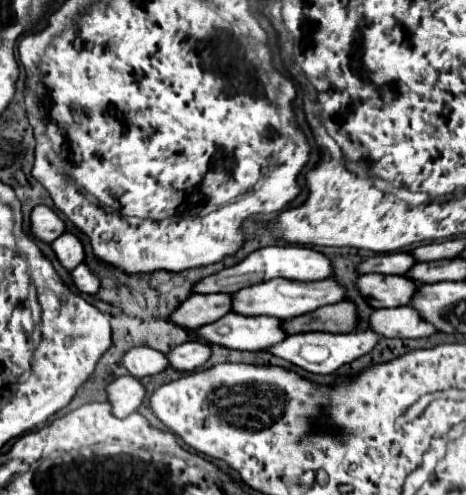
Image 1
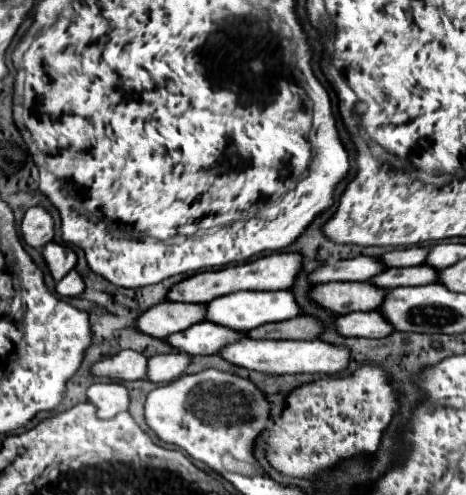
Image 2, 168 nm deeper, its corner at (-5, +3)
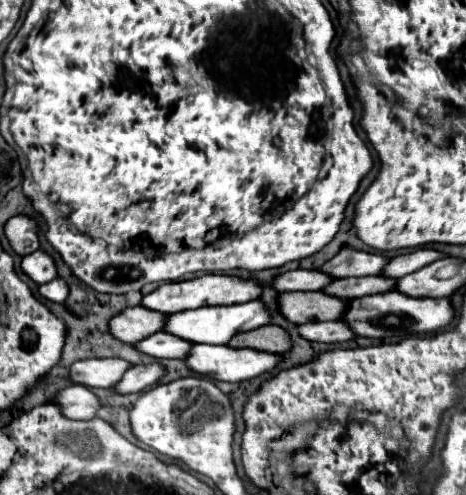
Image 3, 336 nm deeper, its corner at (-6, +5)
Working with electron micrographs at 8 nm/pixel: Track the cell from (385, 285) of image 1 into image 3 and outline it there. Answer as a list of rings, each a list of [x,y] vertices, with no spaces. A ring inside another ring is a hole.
[[[283,292],[279,294],[279,308],[295,324],[339,320],[347,310],[349,300],[327,296],[325,292]]]

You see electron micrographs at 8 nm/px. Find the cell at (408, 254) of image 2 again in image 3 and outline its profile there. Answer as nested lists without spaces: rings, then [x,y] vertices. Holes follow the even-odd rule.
[[[343,248],[337,256],[333,256],[329,262],[321,266],[323,272],[329,272],[335,278],[347,278],[347,276],[373,276],[381,274],[387,266],[389,258],[381,254],[371,252],[359,252],[353,248]]]

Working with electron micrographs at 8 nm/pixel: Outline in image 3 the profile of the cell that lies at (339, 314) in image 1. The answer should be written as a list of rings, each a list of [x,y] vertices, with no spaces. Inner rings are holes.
[[[269,324],[263,328],[255,328],[251,332],[235,334],[229,340],[229,346],[233,346],[233,348],[259,348],[259,350],[267,350],[267,352],[275,352],[275,354],[279,354],[279,352],[285,354],[291,350],[293,340],[285,328]]]

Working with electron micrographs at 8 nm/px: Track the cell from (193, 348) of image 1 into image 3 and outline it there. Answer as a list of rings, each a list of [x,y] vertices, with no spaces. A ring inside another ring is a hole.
[[[151,362],[151,364],[137,364],[129,368],[129,372],[123,376],[123,380],[115,386],[117,392],[121,394],[131,394],[131,392],[141,392],[153,384],[157,384],[165,376],[165,366],[161,362]]]

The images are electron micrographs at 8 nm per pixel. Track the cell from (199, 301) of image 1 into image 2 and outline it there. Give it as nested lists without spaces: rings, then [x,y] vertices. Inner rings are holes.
[[[160,302],[148,308],[136,320],[138,332],[150,334],[152,338],[166,338],[174,332],[186,330],[188,326],[202,322],[204,304],[182,304],[182,302]]]

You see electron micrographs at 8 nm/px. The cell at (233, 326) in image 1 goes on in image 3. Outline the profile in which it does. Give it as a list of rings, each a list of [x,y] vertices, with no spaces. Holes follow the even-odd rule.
[[[161,330],[135,346],[157,360],[163,360],[163,358],[187,358],[193,344],[189,340],[179,340],[179,336],[171,336],[169,332]]]

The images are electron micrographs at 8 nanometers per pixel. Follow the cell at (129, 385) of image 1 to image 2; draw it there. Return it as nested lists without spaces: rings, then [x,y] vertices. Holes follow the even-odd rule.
[[[96,382],[86,390],[86,398],[96,406],[98,418],[114,418],[128,410],[128,390],[118,382]]]

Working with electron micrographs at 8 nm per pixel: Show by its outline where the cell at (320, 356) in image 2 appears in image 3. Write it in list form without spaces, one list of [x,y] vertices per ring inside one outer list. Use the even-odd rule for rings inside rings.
[[[197,344],[191,348],[191,352],[187,356],[187,366],[197,374],[205,374],[205,376],[211,376],[217,380],[243,382],[243,380],[251,380],[255,376],[275,370],[281,360],[283,360],[283,354],[263,352],[263,350],[255,350],[255,348],[233,348],[227,344]]]

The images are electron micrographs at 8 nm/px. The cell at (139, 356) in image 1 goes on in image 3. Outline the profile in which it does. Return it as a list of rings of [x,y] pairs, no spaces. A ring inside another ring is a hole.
[[[87,358],[71,366],[71,380],[87,388],[111,388],[129,368],[131,362],[123,358]]]

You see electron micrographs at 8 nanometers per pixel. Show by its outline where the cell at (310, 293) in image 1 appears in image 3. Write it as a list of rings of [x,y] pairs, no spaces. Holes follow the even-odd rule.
[[[249,300],[245,304],[231,306],[203,306],[187,312],[177,312],[167,318],[165,332],[171,332],[183,340],[191,340],[193,344],[227,344],[235,334],[249,332],[271,324],[271,312],[263,300]]]

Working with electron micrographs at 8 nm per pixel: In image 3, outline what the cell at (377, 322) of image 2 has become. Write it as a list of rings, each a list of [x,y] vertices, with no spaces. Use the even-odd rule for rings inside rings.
[[[339,318],[339,320],[329,320],[329,322],[311,322],[311,324],[303,324],[299,328],[301,336],[307,340],[315,340],[315,342],[325,342],[325,344],[335,344],[335,342],[347,342],[355,338],[355,332],[351,330],[351,326]]]

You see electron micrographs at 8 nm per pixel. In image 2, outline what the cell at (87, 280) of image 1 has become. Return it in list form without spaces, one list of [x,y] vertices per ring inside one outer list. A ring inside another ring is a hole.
[[[72,270],[72,272],[68,272],[68,274],[60,280],[60,284],[56,284],[56,292],[58,292],[60,296],[68,296],[68,298],[80,296],[80,294],[84,292],[84,282],[82,282],[82,278],[80,278],[78,274],[74,274],[74,270]]]

